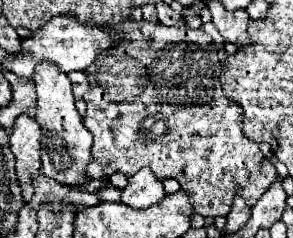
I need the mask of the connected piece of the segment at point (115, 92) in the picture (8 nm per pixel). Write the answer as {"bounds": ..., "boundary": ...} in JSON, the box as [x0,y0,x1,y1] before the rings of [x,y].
{"bounds":[84,21,276,219],"boundary":[[[124,21],[122,25],[124,33],[128,33],[128,41],[118,47],[118,61],[102,61],[100,67],[94,65],[86,71],[92,89],[84,95],[88,103],[84,125],[94,137],[94,163],[88,165],[88,175],[92,179],[102,179],[120,171],[132,177],[138,169],[150,167],[158,179],[178,179],[182,189],[190,193],[196,213],[202,217],[214,219],[226,215],[238,195],[252,207],[262,197],[268,183],[276,179],[276,169],[260,151],[258,143],[244,137],[240,107],[222,93],[222,65],[212,39],[202,29],[192,31],[184,23],[180,27],[164,27],[160,23]]]}

